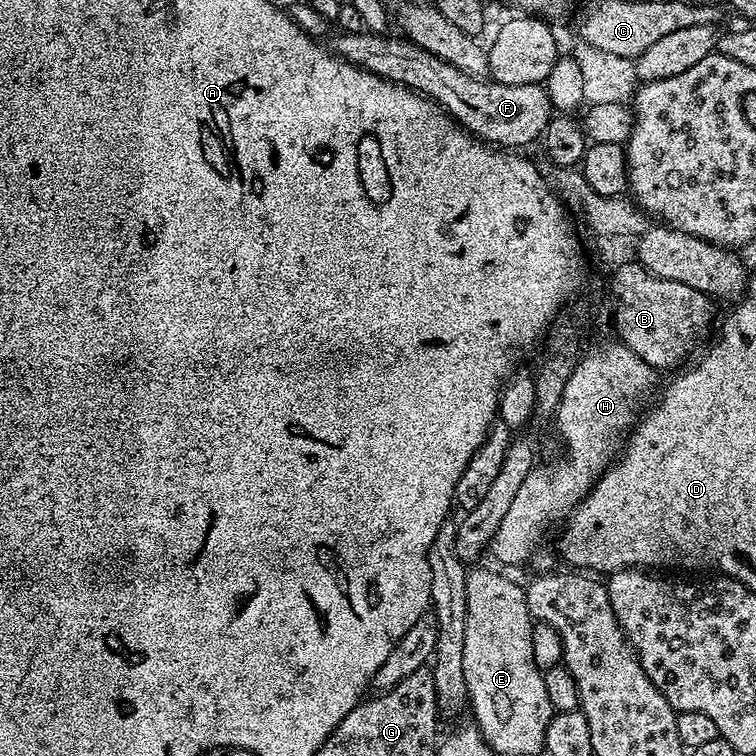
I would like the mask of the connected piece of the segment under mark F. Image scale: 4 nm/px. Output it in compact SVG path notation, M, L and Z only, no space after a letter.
M370 31L336 34L330 43L331 51L354 66L378 74L384 80L402 84L429 100L435 100L457 125L463 126L478 140L504 150L524 148L545 135L554 109L548 89L543 83L498 84L489 79L470 76L436 57L429 49L419 48L399 35L377 34Z

